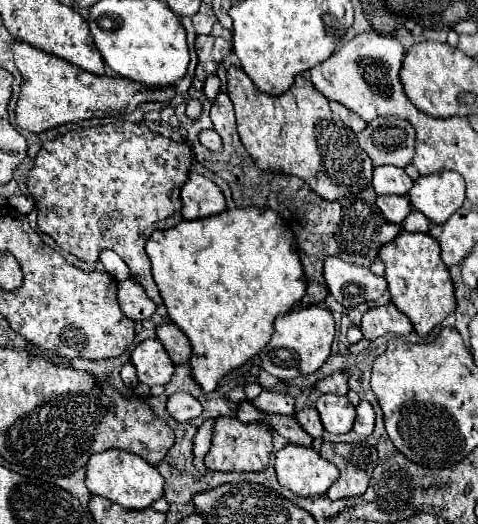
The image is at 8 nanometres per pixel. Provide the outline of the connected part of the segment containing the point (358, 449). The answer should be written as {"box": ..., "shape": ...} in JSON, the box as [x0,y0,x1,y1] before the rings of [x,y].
{"box":[321,440,369,500],"shape":[[[367,440],[355,444],[331,444],[323,442],[321,452],[325,460],[335,464],[341,472],[339,480],[329,488],[327,496],[331,500],[341,500],[347,496],[359,496],[369,486],[369,446]]]}

